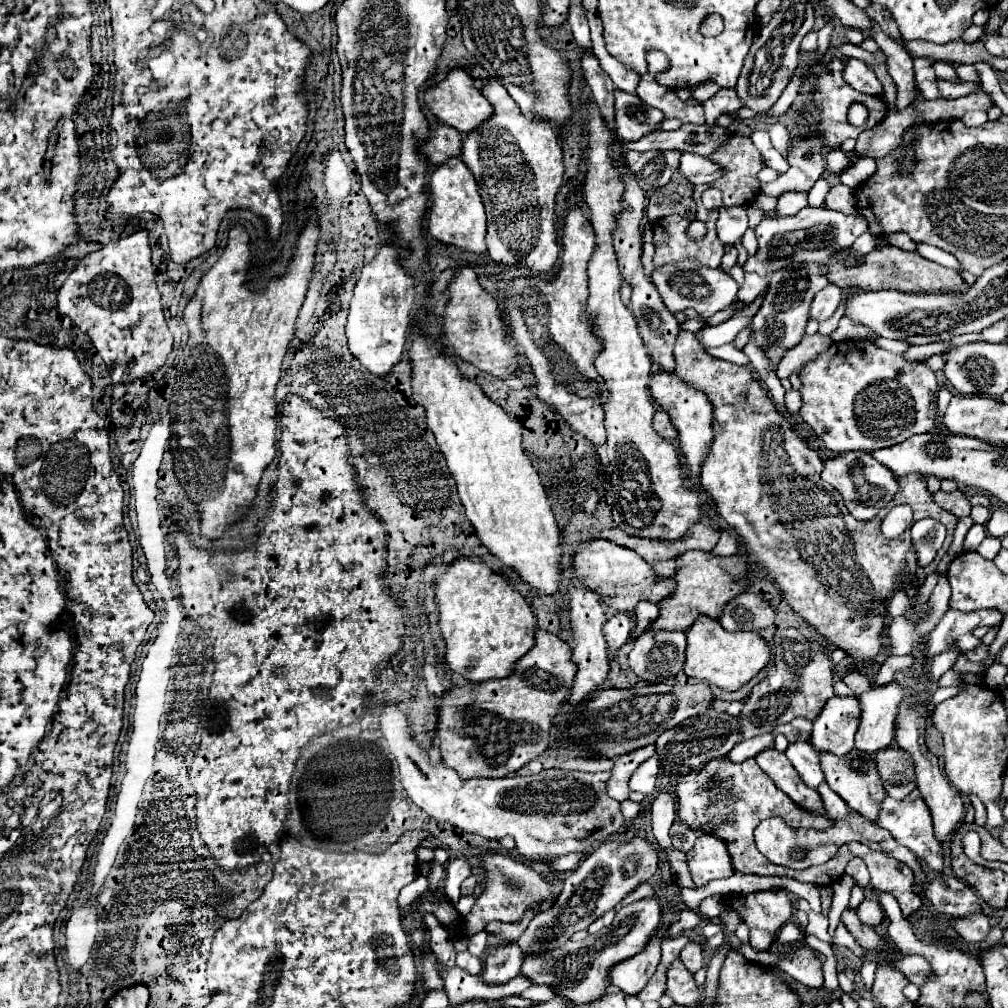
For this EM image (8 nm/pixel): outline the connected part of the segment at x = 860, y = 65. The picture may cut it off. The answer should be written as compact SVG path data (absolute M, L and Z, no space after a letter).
M855 58L847 60L845 80L859 92L865 92L871 96L883 96L883 86L877 80L875 72L861 60L855 60Z

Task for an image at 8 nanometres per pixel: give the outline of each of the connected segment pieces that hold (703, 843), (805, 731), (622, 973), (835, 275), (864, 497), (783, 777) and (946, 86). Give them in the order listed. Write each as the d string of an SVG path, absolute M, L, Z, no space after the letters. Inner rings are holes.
M697 834L697 842L689 850L687 860L689 860L689 868L691 868L693 882L697 888L701 884L707 884L709 880L728 878L734 873L731 856L727 854L727 844L711 834L707 836ZM719 870L725 870L727 874Z
M795 718L783 726L777 726L775 732L783 734L789 742L795 742L795 740L809 740L809 734L811 734L811 722L805 720L805 718Z
M667 906L663 924L661 924L659 932L655 934L655 940L651 940L651 944L647 944L647 952L641 952L639 956L633 956L631 960L623 960L623 964L617 964L615 968L611 968L613 986L621 988L629 996L637 996L647 986L647 982L651 980L651 976L655 974L655 968L659 964L661 938L667 932L667 926L671 924L671 920L673 920L673 906Z
M887 246L879 252L873 250L863 260L863 264L857 268L845 268L839 258L829 260L827 268L831 268L831 272L827 272L827 276L831 276L829 282L839 284L841 288L861 286L861 288L869 288L869 290L895 288L895 290L917 290L917 292L939 292L939 290L961 290L963 292L963 288L967 288L967 284L961 280L961 276L955 270L935 264L935 262L919 256L917 252L905 252L895 246Z
M843 452L829 458L825 462L821 478L843 496L847 510L859 520L873 518L881 508L885 508L893 500L897 492L893 474L883 464L879 464L869 452Z
M769 748L769 750L763 750L755 760L769 774L769 778L775 782L775 786L781 788L797 806L801 806L803 810L809 810L811 814L827 816L819 792L809 788L799 778L797 770L793 768L793 764L789 762L789 758L783 752Z
M937 80L937 84L939 84L941 98L947 98L947 100L955 100L959 96L965 96L965 94L973 92L973 88L977 88L977 84L973 84L973 82L955 84L955 82L947 82L947 80Z

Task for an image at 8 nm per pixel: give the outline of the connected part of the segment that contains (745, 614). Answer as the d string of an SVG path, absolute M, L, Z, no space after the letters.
M745 592L727 604L719 622L725 630L761 630L775 624L775 610L763 596Z

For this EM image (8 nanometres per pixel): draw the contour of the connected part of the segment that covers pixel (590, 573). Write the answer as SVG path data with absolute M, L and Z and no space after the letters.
M587 540L581 550L573 556L575 576L593 592L603 596L603 602L617 612L633 612L641 600L659 604L675 592L675 582L671 578L657 578L657 572L635 552L619 548L609 540Z

